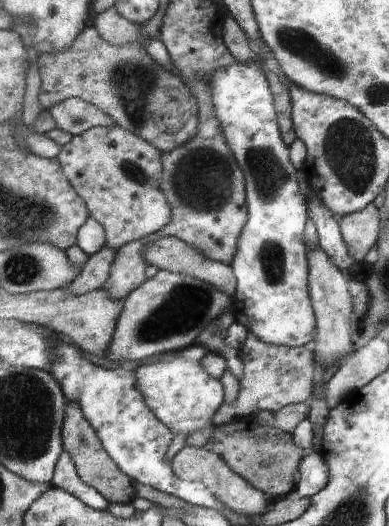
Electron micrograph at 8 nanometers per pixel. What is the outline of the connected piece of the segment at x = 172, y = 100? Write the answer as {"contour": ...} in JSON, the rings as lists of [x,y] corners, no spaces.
{"contour":[[[93,26],[86,28],[68,50],[57,55],[40,56],[37,61],[41,78],[38,100],[42,110],[64,101],[68,97],[78,97],[93,104],[104,114],[110,115],[115,124],[153,143],[160,151],[173,152],[174,148],[192,141],[198,133],[200,106],[196,96],[184,79],[174,69],[159,65],[138,43],[115,45],[101,37]]]}

